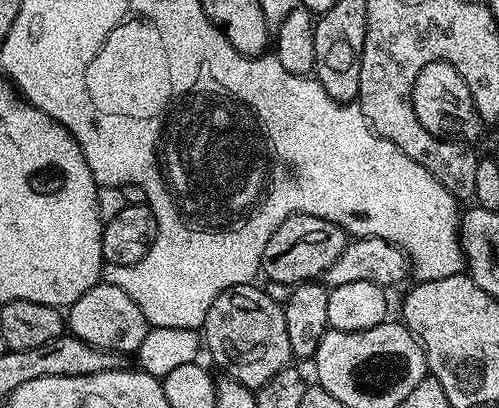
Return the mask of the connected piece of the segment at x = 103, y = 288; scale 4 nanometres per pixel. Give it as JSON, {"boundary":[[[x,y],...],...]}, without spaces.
{"boundary":[[[98,281],[79,301],[67,308],[68,334],[79,337],[79,341],[87,341],[87,345],[95,345],[95,349],[116,351],[118,355],[132,356],[143,345],[143,337],[150,331],[147,317],[143,317],[143,309],[123,293],[115,285]]]}

